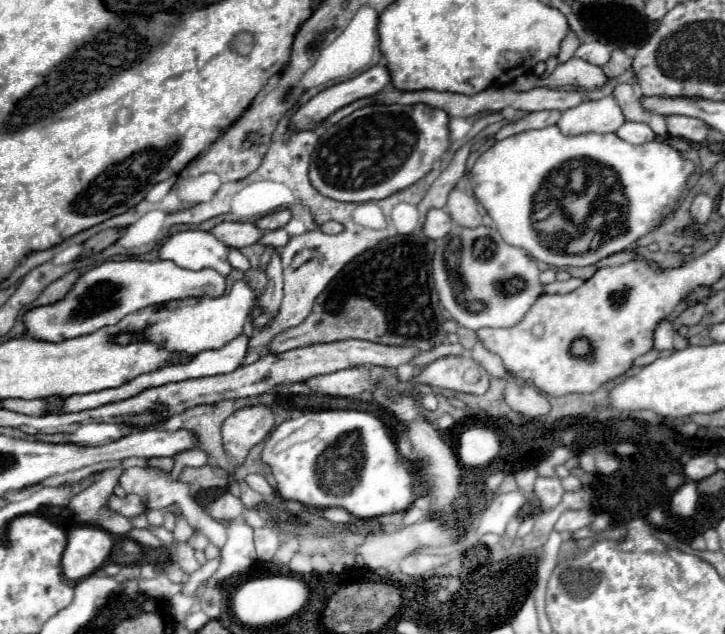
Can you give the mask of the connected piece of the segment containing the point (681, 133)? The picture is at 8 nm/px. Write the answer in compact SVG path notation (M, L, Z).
M670 115L668 117L668 133L672 137L680 137L692 143L702 143L708 135L708 125L696 117L684 117L684 115Z

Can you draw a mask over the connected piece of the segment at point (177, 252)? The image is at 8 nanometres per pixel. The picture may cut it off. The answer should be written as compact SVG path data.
M190 229L172 235L160 247L160 259L170 259L184 269L198 271L210 267L222 275L228 275L232 271L228 263L228 251L230 247L218 241L212 233Z

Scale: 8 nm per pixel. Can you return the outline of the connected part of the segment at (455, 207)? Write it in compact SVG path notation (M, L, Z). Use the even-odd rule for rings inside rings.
M452 189L452 193L448 195L446 211L462 227L480 227L482 225L482 215L478 211L476 197L468 195L460 189Z

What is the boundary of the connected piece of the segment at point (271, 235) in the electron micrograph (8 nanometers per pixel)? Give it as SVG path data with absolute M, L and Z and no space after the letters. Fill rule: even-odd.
M276 229L276 231L268 231L258 243L262 243L262 245L274 245L276 249L280 249L280 247L284 247L288 241L290 241L290 235L288 235L284 229Z

